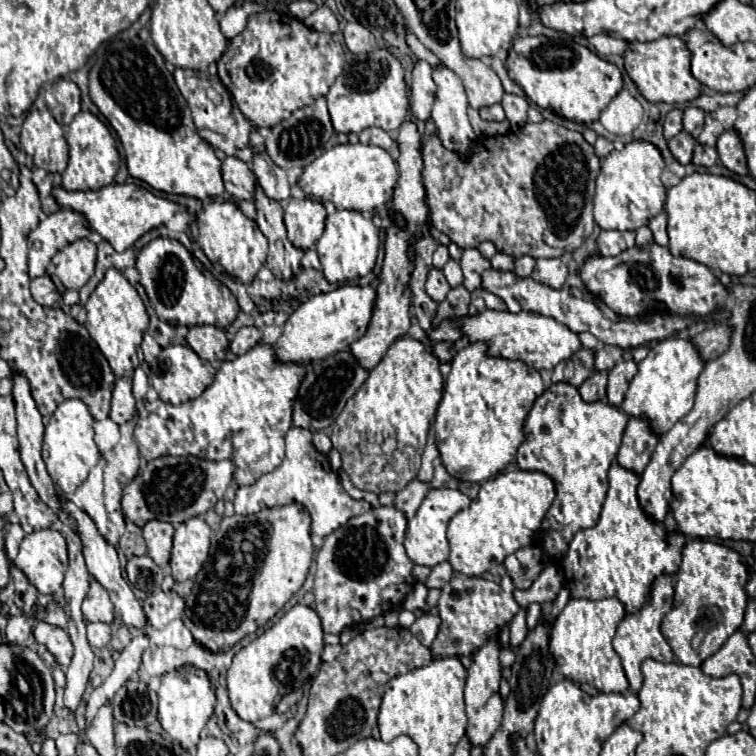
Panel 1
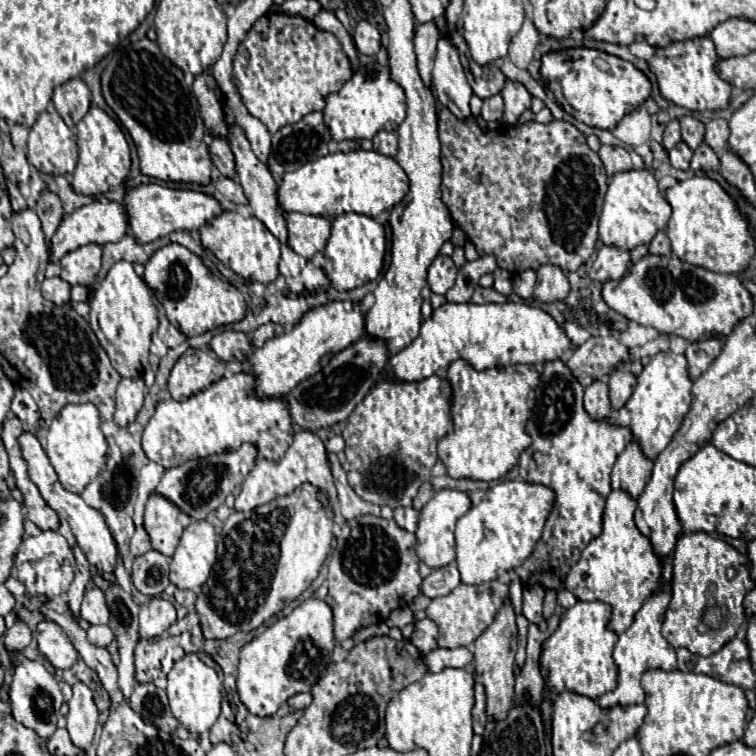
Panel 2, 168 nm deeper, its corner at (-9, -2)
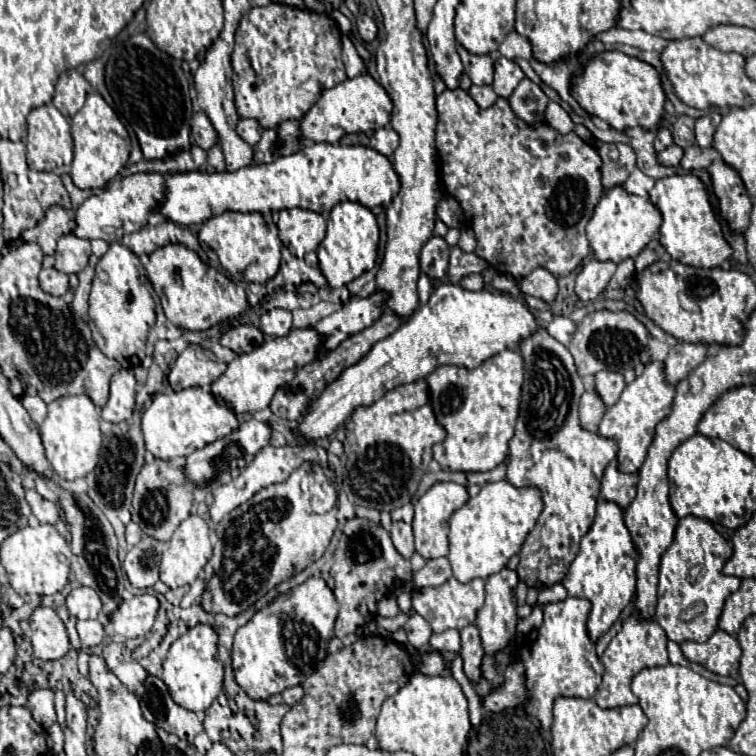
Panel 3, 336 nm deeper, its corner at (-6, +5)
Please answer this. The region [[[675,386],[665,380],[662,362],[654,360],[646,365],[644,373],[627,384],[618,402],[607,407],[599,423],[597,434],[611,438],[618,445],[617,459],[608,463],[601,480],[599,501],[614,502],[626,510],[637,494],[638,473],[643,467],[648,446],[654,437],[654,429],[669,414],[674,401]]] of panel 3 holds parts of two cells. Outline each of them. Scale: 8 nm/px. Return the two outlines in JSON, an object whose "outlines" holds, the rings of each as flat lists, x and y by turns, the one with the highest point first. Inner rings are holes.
{"outlines":[[[654,360,646,365,644,373,627,384,618,402,607,407,599,423,597,434,602,438,611,438,618,445,618,470,633,474,643,467,648,446,654,437,654,429,669,414,674,401,675,386,665,380,662,362]],[[617,459,612,460,601,480,599,501,614,502,621,510,626,510,636,497,638,479,638,473,620,472]]]}

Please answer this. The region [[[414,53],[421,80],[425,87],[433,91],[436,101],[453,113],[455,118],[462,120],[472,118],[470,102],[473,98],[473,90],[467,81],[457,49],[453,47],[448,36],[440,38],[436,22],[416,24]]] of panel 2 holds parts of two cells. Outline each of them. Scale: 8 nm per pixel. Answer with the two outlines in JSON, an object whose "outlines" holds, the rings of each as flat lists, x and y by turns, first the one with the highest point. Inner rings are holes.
{"outlines":[[[436,22,416,24,414,53,416,55,417,70,425,87,430,89,432,88,434,58,437,53,439,39]],[[440,38,434,58,432,88,436,101,455,118,472,118,470,102,473,90,467,81,457,49,452,42]]]}

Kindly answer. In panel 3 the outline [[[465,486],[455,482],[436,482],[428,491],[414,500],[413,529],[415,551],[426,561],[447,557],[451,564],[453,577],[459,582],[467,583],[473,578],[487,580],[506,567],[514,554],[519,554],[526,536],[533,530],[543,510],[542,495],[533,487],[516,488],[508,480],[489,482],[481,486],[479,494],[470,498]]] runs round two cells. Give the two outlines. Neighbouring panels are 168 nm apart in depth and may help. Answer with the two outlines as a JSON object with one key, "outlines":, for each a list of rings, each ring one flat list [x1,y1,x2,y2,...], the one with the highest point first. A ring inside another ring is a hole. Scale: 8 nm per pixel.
{"outlines":[[[508,480,489,482,481,486,479,494,468,499,468,502,453,512,449,520,449,553,447,560,451,564,453,577,459,582,467,583,473,578,487,580,506,567,514,554,519,554,526,536,533,530,538,517,542,513,543,502,539,490,533,487,516,488]],[[436,482,428,491,414,500,413,529,415,551,422,555,426,561,434,558,447,557,449,553,449,520,453,512,462,508,468,502,469,496,465,486,455,482]]]}

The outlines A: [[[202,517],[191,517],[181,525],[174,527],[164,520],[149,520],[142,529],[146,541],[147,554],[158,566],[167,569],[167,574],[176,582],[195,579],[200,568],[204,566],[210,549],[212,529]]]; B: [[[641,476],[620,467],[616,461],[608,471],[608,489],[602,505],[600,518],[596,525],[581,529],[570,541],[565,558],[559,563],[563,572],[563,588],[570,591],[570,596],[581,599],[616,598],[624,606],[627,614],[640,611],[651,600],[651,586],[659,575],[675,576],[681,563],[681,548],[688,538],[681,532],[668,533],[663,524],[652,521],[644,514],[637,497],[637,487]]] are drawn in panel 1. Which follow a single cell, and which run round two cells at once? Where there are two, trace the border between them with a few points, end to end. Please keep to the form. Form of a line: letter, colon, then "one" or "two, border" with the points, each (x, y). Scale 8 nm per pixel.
A: two, border (175, 527), (172, 534), (172, 546), (167, 569)
B: one

